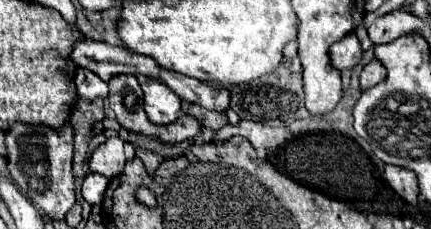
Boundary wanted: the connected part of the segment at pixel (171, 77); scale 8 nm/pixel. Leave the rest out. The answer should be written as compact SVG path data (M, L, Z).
M89 38L83 42L77 42L77 48L73 48L71 52L71 60L81 68L95 72L105 82L119 74L149 76L155 80L159 78L169 88L173 88L173 82L177 82L175 72L163 70L155 60L149 60L147 56L137 56L125 48L109 46Z

